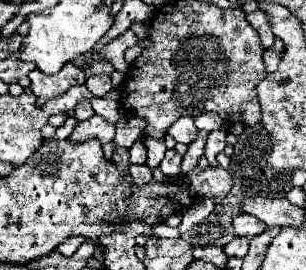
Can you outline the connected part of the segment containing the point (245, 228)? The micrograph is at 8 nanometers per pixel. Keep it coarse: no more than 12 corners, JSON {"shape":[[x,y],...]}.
{"shape":[[246,213],[232,219],[236,237],[260,235],[266,225]]}

